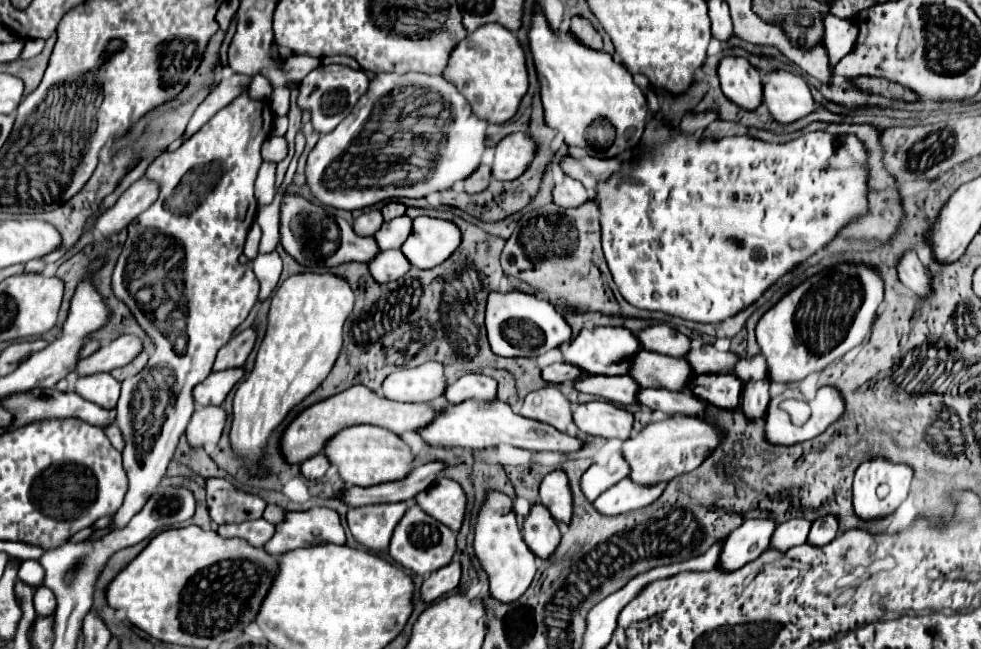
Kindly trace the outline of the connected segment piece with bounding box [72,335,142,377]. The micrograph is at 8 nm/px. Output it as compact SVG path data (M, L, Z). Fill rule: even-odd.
M122 335L122 337L114 339L112 343L100 347L94 355L90 355L86 359L78 359L76 369L72 373L76 377L108 373L116 367L128 365L140 351L142 351L142 341L138 337Z

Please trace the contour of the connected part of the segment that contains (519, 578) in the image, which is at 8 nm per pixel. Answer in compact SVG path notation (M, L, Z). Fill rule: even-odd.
M488 491L484 495L484 503L476 517L472 547L474 547L474 555L480 563L480 567L488 575L490 593L494 599L510 603L510 601L518 599L518 595L522 595L526 591L526 587L532 583L538 557L524 543L520 527L516 523L514 511L512 511L512 499L506 493Z

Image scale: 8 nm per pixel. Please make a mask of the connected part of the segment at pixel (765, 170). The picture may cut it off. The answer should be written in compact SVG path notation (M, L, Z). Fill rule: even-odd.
M650 117L638 147L632 151L630 157L626 157L620 163L620 167L610 177L598 181L594 189L594 197L590 201L594 201L600 211L602 249L604 249L606 263L610 267L614 283L618 285L618 291L630 305L646 311L662 311L696 323L720 323L724 319L738 315L752 303L756 303L764 295L764 291L772 287L780 277L784 277L788 271L792 271L808 257L812 257L816 251L820 251L830 241L834 241L834 237L838 237L838 233L846 225L868 215L870 175L866 165L868 165L868 149L858 139L858 135L850 135L850 139L840 141L838 137L826 131L806 131L800 137L786 143L768 143L748 133L724 137L724 139L710 139L710 137L692 137L686 131L674 127L670 121Z

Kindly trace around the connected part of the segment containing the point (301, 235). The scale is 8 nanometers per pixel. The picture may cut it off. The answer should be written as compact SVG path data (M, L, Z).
M284 195L282 209L280 209L280 239L284 249L308 269L316 267L334 267L344 261L370 261L378 255L378 243L374 237L360 237L354 235L354 229L344 219L330 215L324 207L314 205L296 195Z

